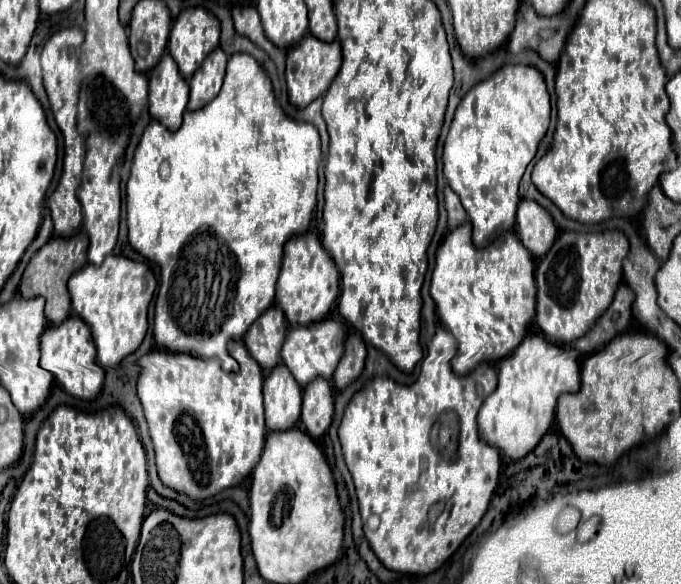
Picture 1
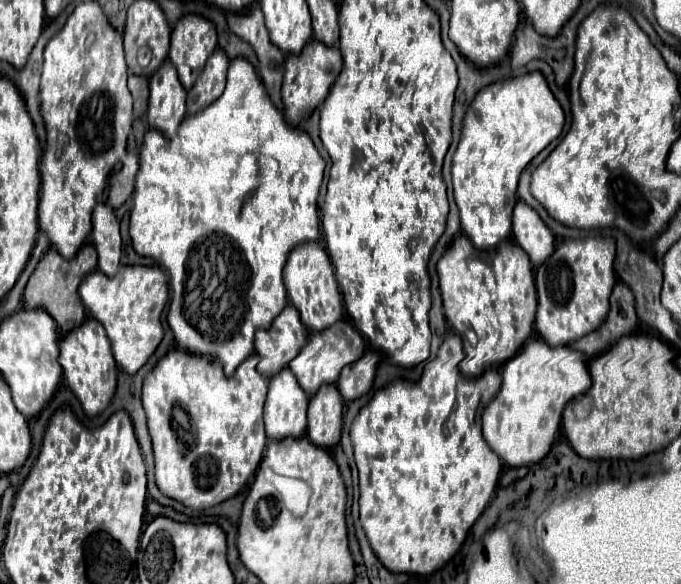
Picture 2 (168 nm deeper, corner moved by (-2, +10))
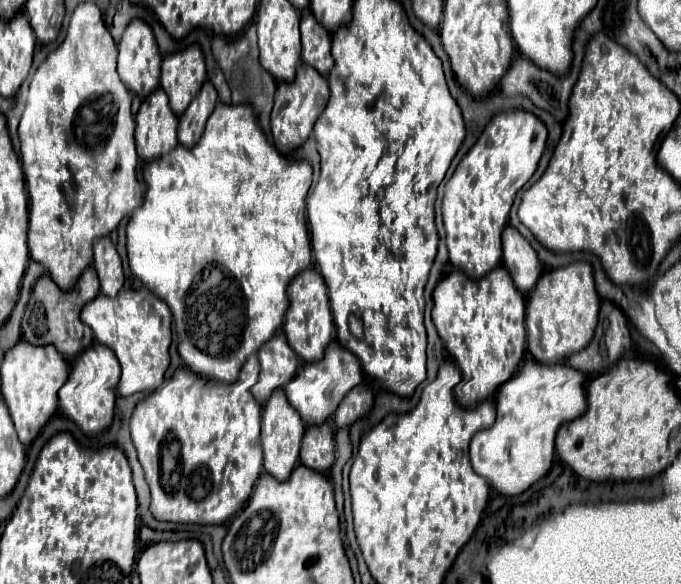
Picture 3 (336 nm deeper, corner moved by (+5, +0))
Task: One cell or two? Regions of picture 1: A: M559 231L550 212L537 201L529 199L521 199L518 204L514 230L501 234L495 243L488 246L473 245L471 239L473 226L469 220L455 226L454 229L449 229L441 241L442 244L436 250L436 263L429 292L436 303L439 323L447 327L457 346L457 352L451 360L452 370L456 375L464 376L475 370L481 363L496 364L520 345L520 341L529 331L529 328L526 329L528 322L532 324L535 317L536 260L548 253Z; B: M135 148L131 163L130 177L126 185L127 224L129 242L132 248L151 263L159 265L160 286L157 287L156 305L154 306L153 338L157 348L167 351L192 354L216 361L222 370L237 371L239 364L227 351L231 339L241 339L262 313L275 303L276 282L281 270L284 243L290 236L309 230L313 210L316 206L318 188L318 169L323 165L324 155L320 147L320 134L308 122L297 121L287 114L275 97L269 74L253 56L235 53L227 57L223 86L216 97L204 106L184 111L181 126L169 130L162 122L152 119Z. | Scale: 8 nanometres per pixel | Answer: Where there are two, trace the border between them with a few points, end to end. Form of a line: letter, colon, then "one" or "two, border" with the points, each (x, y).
A: two, border (514, 230), (523, 246), (536, 259)
B: one

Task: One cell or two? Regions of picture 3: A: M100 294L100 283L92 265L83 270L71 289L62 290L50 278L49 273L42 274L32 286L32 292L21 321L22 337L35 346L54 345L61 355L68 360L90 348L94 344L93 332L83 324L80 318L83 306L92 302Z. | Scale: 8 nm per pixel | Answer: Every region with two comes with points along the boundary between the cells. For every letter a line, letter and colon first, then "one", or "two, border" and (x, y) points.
A: one

